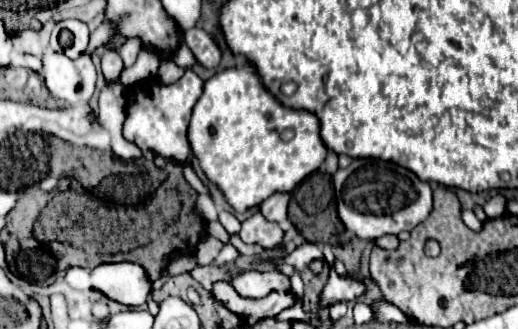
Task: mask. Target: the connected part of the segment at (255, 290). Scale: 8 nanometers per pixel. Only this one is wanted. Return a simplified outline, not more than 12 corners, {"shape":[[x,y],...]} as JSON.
{"shape":[[242,271],[232,287],[242,297],[260,299],[290,291],[290,277],[270,271]]}

